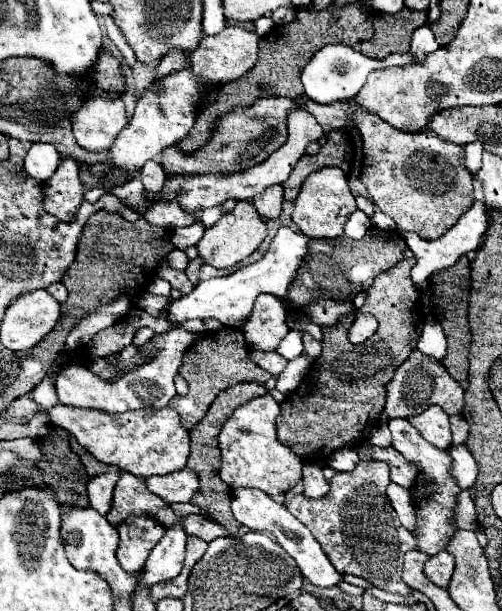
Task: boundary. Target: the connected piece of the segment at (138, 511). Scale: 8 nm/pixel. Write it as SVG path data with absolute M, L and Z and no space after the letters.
M121 473L121 477L115 485L113 507L107 515L107 521L113 527L119 527L129 517L139 517L139 515L153 517L165 529L179 523L179 517L173 513L171 505L165 503L155 493L151 493L143 479L131 475L131 473Z

